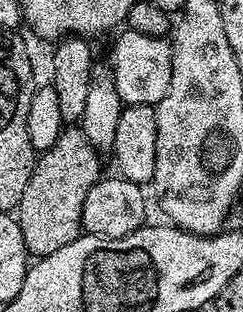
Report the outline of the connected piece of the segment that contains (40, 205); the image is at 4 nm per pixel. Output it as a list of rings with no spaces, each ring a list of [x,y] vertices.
[[[78,127],[63,128],[62,134],[58,136],[53,147],[35,160],[32,179],[28,179],[28,187],[24,187],[24,195],[16,210],[20,231],[24,231],[27,254],[35,258],[47,257],[52,255],[52,251],[60,251],[60,247],[68,247],[68,243],[83,236],[84,195],[88,195],[88,191],[92,191],[92,187],[103,176],[101,160],[103,161],[103,158],[98,150],[92,147],[92,143],[88,143],[88,139]]]

